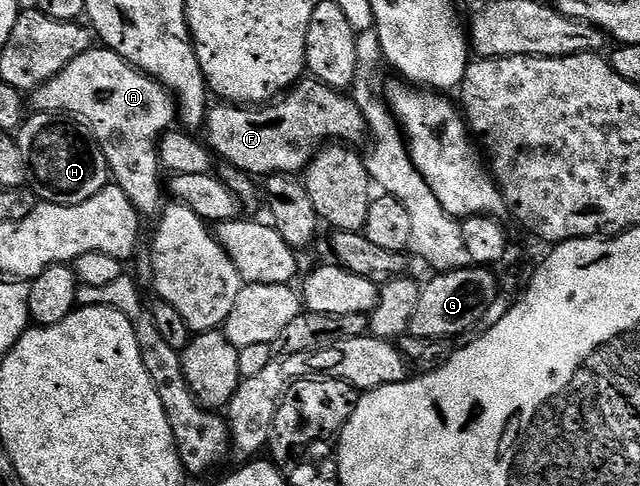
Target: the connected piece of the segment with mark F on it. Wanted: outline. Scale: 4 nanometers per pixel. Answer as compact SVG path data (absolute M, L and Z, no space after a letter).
M303 78L290 89L279 95L273 102L261 106L243 106L229 102L218 102L207 111L204 125L205 143L220 161L231 168L239 168L241 172L250 173L254 178L267 178L278 173L305 173L311 160L318 155L323 146L331 142L341 142L346 146L358 146L361 140L367 139L366 123L360 106L349 95L339 89L330 88L324 82L313 78Z

